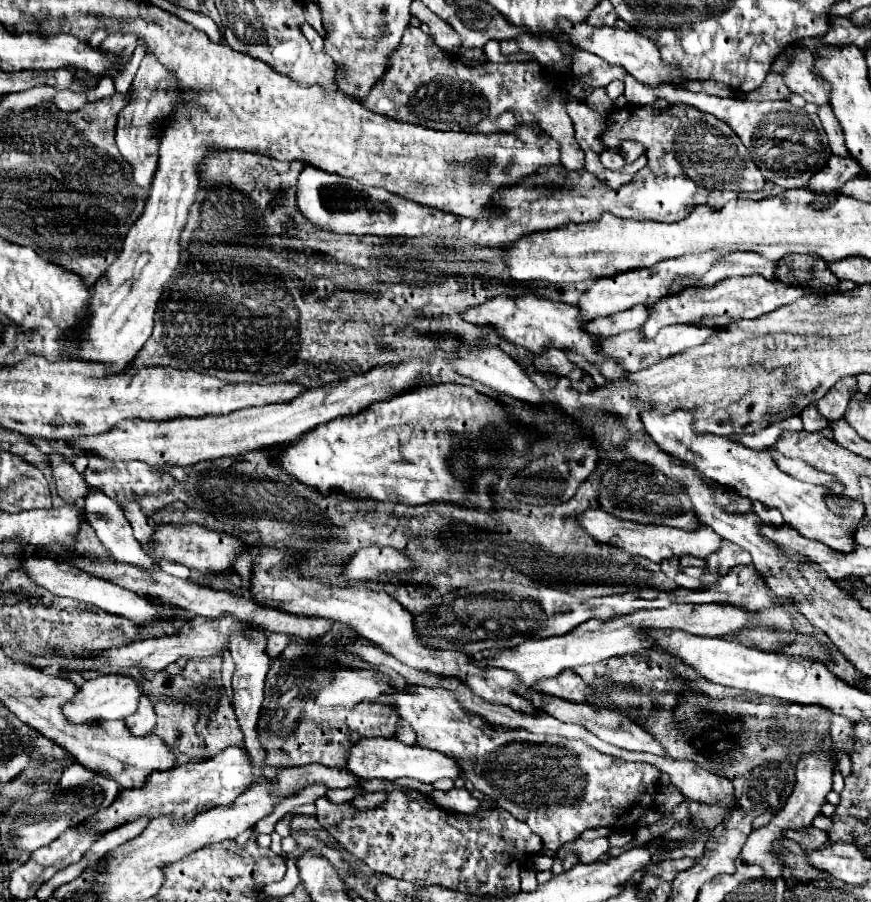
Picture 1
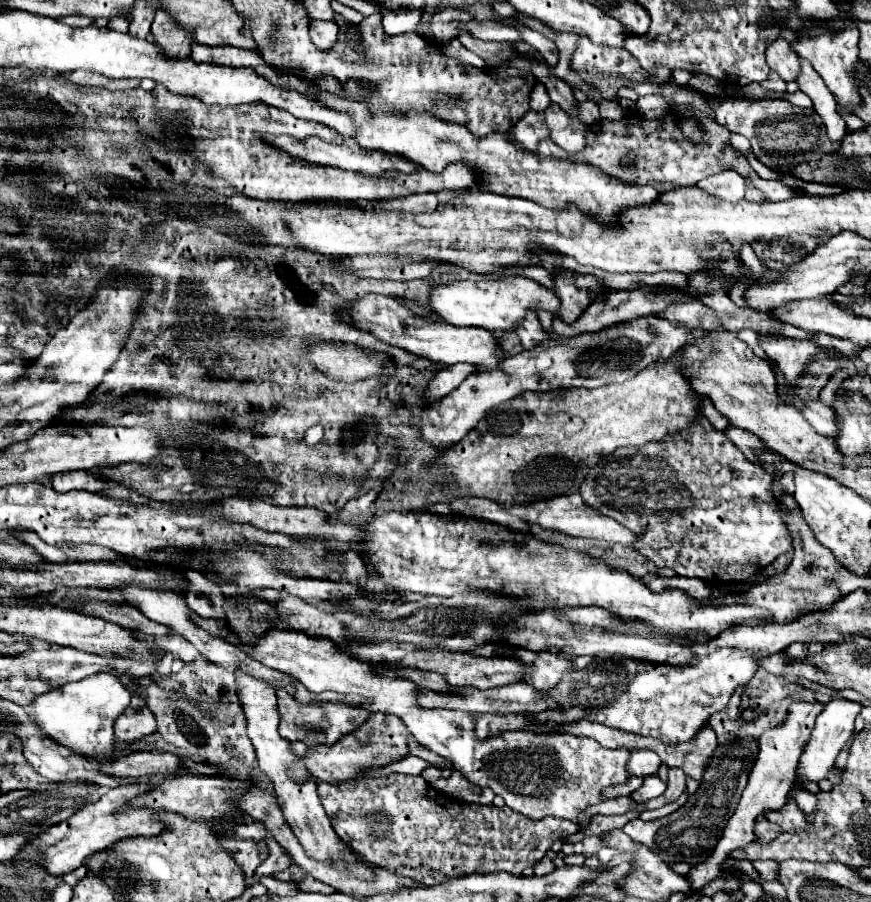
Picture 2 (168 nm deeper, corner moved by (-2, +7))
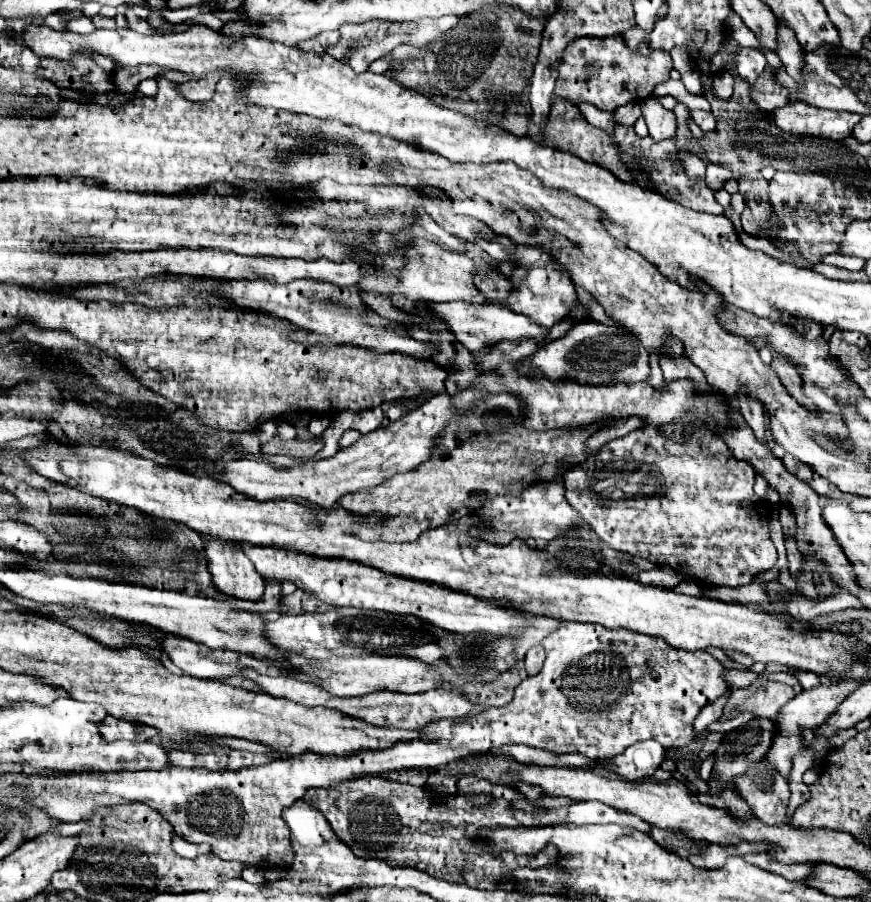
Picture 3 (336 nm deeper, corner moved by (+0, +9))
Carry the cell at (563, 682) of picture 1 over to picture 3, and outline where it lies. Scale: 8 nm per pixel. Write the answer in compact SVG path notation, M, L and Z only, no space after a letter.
M533 646L527 656L525 656L525 668L527 668L527 674L533 676L539 672L539 646Z

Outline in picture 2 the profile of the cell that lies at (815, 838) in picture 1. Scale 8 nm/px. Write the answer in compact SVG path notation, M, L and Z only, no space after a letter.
M795 802L785 804L777 812L767 812L765 816L769 822L777 824L781 830L805 830L807 828L805 814L803 814L803 810L799 810L799 806Z

